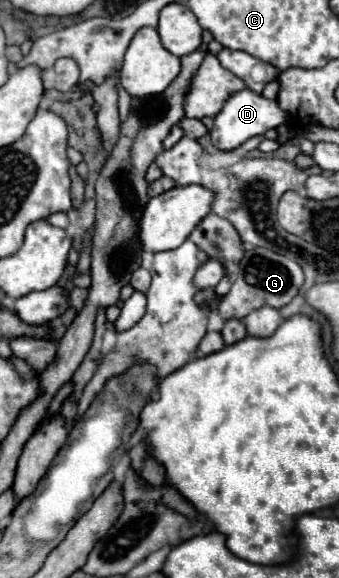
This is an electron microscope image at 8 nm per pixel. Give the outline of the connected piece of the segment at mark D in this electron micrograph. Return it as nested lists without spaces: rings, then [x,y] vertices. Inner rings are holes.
[[[244,88],[244,90],[230,94],[230,98],[224,102],[222,110],[214,116],[214,128],[210,130],[212,144],[218,150],[234,150],[240,144],[244,144],[248,138],[264,134],[270,128],[278,128],[286,120],[288,120],[288,114],[274,100],[268,100],[262,94],[254,94],[252,90]]]

